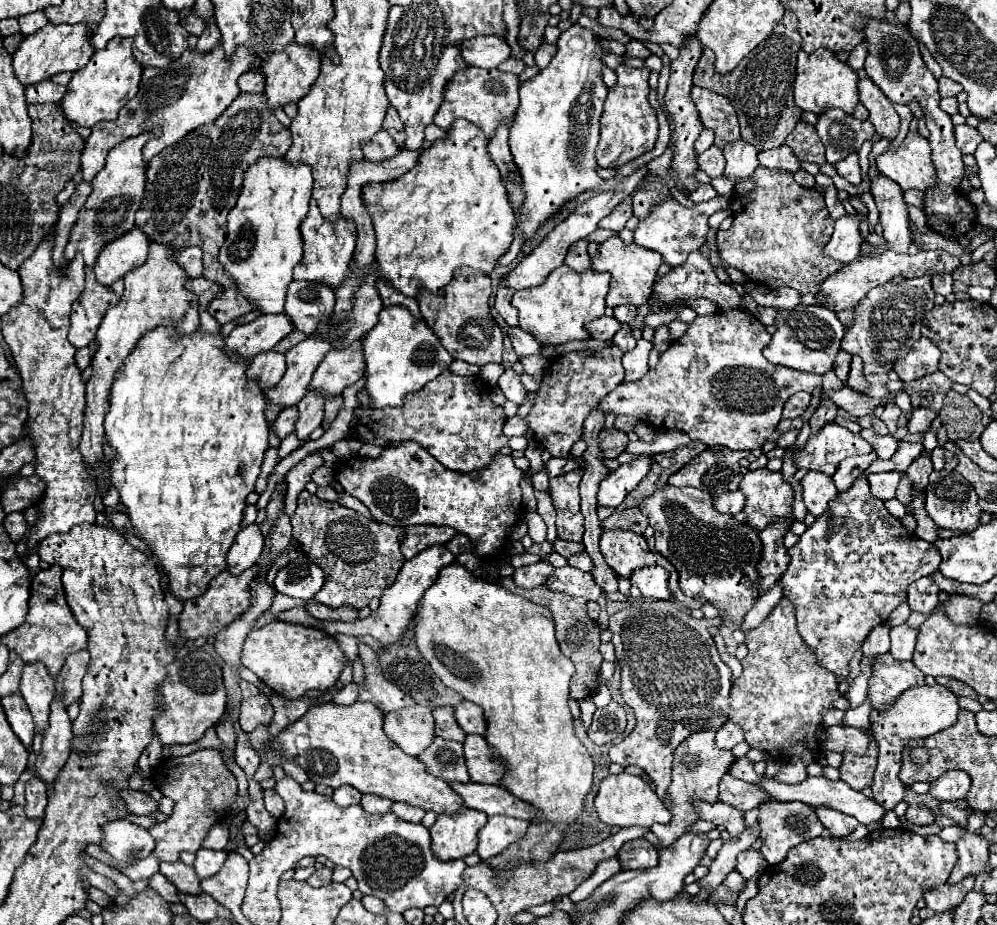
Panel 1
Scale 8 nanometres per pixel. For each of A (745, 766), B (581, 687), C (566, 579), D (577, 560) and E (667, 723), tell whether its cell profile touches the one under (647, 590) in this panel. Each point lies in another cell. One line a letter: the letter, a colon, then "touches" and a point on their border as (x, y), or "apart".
A: apart
B: apart
C: apart
D: apart
E: touches (662, 600)

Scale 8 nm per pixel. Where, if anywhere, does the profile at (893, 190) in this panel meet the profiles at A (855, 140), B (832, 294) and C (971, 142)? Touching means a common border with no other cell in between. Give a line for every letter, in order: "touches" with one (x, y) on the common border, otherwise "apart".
A: apart
B: touches (897, 252)
C: apart

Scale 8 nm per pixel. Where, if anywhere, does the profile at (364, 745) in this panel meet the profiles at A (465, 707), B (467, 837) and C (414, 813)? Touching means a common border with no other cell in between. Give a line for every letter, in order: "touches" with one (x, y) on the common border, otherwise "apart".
A: apart
B: touches (450, 812)
C: touches (411, 804)

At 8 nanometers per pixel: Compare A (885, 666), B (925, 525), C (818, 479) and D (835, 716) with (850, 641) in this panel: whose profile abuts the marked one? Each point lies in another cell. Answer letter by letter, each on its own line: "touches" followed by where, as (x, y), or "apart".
A: apart
B: touches (923, 538)
C: touches (827, 505)
D: apart

